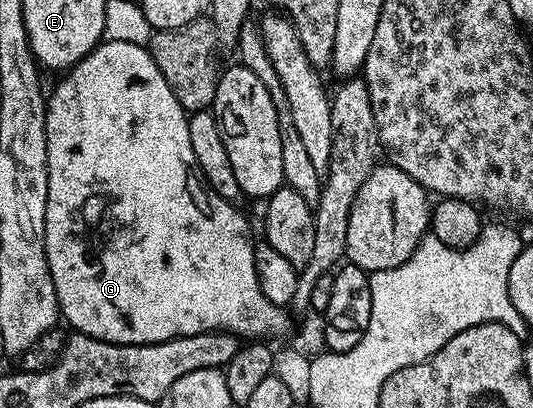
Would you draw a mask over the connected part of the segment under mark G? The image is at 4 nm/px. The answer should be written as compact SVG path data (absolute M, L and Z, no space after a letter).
M104 40L61 76L64 77L60 85L50 92L46 100L48 193L44 223L46 258L54 282L56 302L60 305L60 316L68 319L75 331L111 344L157 344L203 332L230 332L237 338L247 338L252 332L252 275L256 273L254 240L248 237L248 224L243 214L234 209L236 207L229 201L210 195L196 167L194 150L190 147L189 113L185 112L178 98L174 98L170 86L166 86L166 78L162 78L147 47Z

